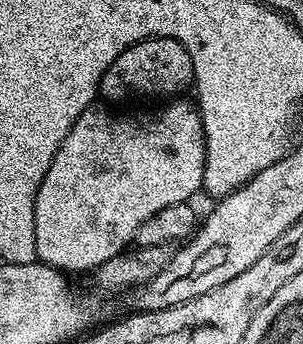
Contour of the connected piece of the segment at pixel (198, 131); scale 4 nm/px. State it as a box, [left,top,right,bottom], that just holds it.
[34,101,204,273]

